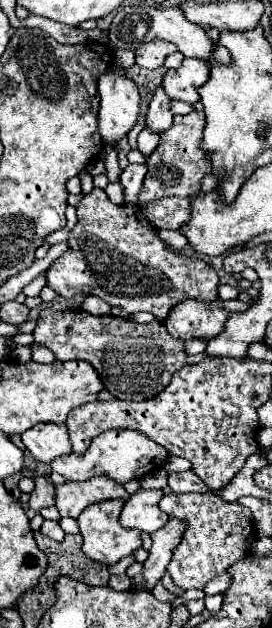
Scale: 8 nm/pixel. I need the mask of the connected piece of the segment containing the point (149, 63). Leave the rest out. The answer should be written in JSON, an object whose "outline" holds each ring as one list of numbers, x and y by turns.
{"outline":[[152,40,148,44,142,44,138,50,136,50,136,64,142,66,142,68,148,68,148,70,154,70,158,66,162,66,164,58,168,54,176,52,176,48,170,44,170,42,164,42,164,40]]}

